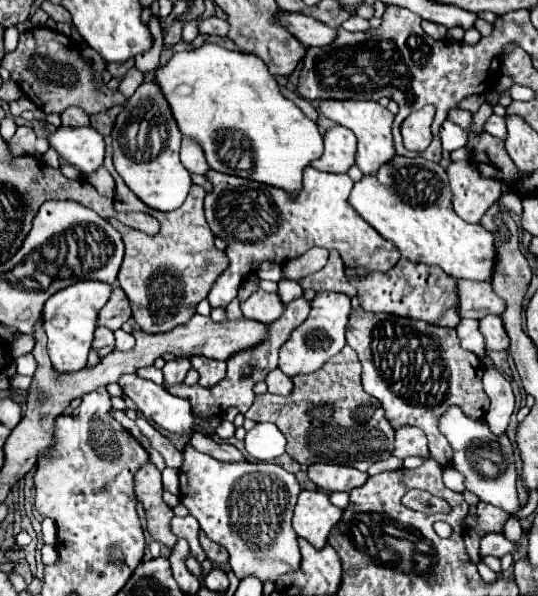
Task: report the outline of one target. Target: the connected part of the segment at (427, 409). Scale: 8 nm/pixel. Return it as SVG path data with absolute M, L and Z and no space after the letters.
M362 309L352 311L346 343L360 357L364 391L382 403L392 427L420 427L428 437L432 459L440 465L450 465L452 447L440 433L438 419L450 405L458 405L464 415L472 419L482 419L486 415L490 399L482 389L484 363L474 353L460 347L454 329L388 313L366 313Z

